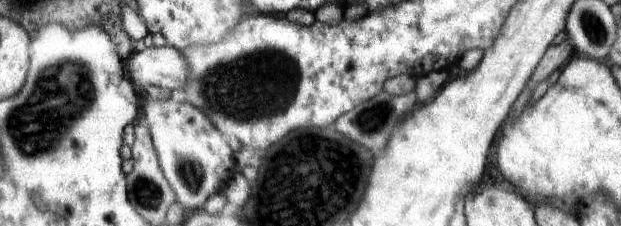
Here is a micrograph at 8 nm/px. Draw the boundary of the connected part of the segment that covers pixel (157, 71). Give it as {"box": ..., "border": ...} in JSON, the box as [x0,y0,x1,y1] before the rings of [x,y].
{"box":[125,45,189,93],"border":[[[168,45],[132,52],[125,65],[136,91],[141,93],[148,85],[156,85],[164,91],[183,89],[189,74],[185,57]]]}

